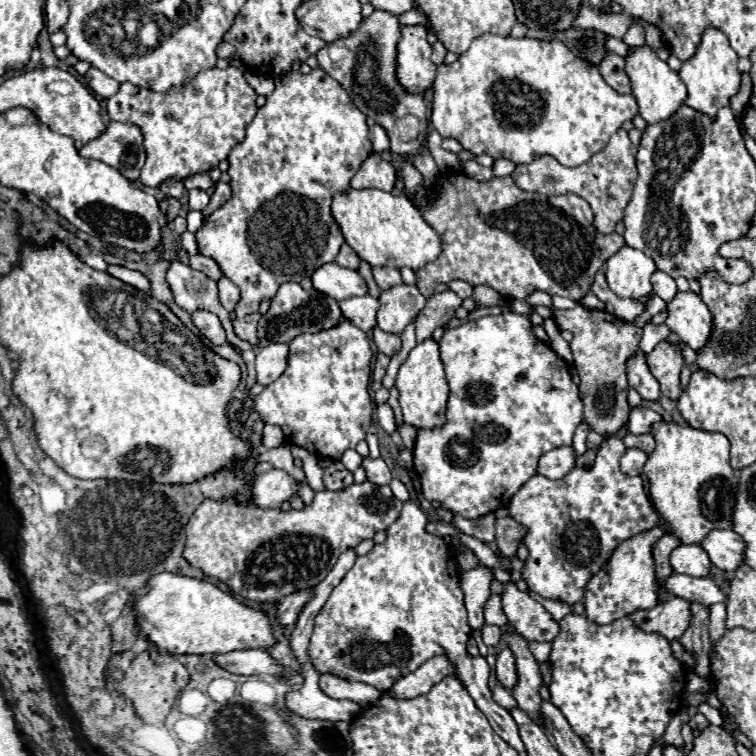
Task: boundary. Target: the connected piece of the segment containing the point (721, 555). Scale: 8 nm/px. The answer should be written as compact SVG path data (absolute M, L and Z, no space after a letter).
M712 530L700 546L708 552L712 564L724 572L734 572L744 562L744 538L740 538L734 530Z

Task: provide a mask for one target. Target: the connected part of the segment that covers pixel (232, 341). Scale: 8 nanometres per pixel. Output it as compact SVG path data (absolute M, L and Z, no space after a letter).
M182 262L170 264L166 280L168 280L172 294L174 294L174 300L180 308L184 308L186 312L196 312L196 310L214 312L226 328L226 336L228 336L230 346L238 348L241 352L252 349L248 342L244 342L242 338L236 338L234 326L228 318L228 312L224 310L224 306L220 306L218 286L214 280L200 274L198 270L192 270L190 266L186 266Z

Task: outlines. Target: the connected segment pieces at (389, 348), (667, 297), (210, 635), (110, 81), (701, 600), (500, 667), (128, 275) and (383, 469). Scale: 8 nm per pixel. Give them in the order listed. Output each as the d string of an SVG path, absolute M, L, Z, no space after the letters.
M378 326L374 328L374 336L372 336L372 338L374 338L378 350L380 350L382 354L386 354L386 356L394 356L394 354L400 350L400 346L402 346L400 336L396 336L396 334L388 334L388 332L382 332Z
M654 272L652 276L652 286L654 286L654 294L660 296L664 302L670 302L676 294L678 294L678 288L676 288L676 282L674 278L670 278L668 274L664 272Z
M156 574L148 592L136 598L142 634L170 654L226 654L234 650L268 650L276 644L274 626L266 612L238 602L218 586L180 574Z
M90 68L84 78L86 78L88 86L102 98L110 98L120 86L114 78L110 78L108 74L104 74L102 70L96 70L96 68Z
M672 574L666 580L666 590L672 596L684 598L688 602L698 602L702 606L712 606L728 600L728 596L712 578L692 578L684 574Z
M502 648L496 660L496 678L500 680L500 684L504 688L514 688L518 682L518 674L516 674L516 658L512 654L512 650Z
M108 266L108 274L112 274L114 278L118 278L142 292L150 292L150 280L140 272L134 272L134 270L128 270L122 266Z
M364 458L364 464L366 468L366 474L368 474L368 480L374 482L374 484L390 484L392 480L392 474L390 474L390 468L386 466L384 458Z

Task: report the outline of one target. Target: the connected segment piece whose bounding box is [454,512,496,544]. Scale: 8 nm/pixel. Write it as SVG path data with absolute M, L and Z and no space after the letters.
M492 512L486 514L486 516L474 518L474 520L466 520L466 518L460 518L460 516L454 518L454 524L456 524L464 534L468 534L468 536L472 536L472 538L478 538L478 540L484 542L484 544L494 542L494 532L496 532L494 522L496 522L496 518L494 518Z

